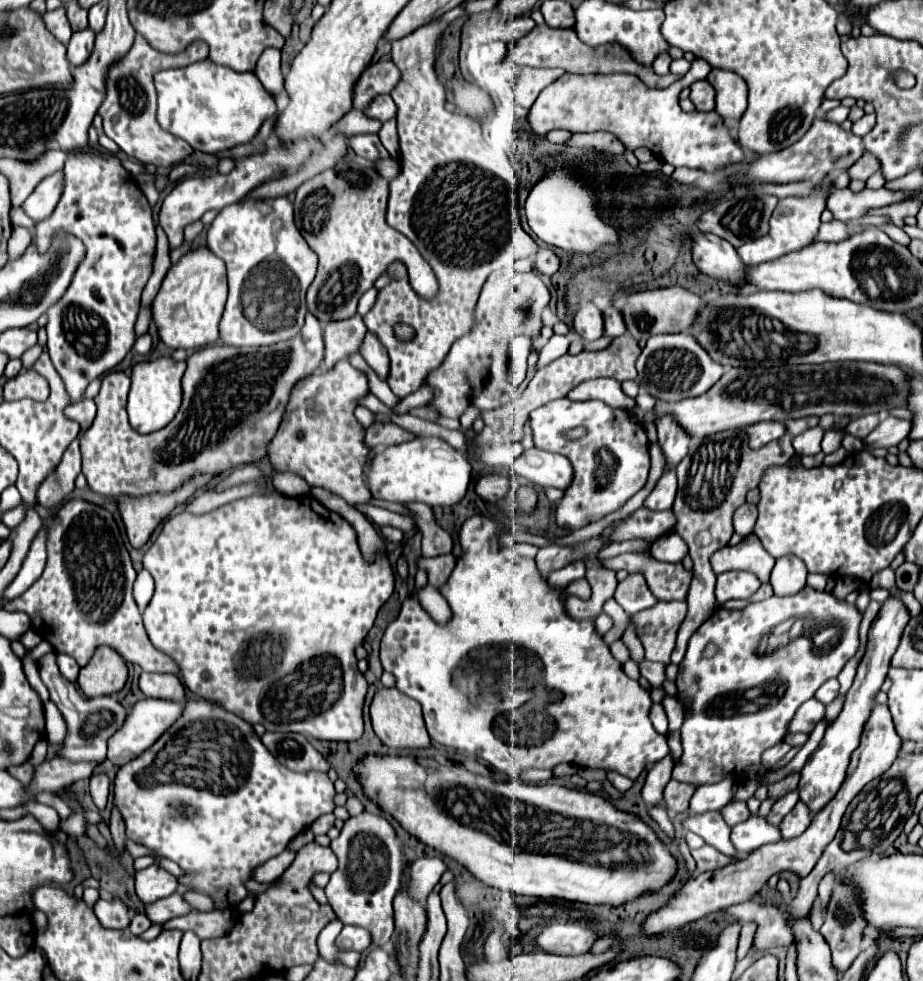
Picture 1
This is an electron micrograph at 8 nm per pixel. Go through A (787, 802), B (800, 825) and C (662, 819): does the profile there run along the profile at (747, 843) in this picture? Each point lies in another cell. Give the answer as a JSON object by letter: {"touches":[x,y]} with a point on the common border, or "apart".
{"A":{"touches":[771,821]},"B":{"touches":[780,832]},"C":"apart"}

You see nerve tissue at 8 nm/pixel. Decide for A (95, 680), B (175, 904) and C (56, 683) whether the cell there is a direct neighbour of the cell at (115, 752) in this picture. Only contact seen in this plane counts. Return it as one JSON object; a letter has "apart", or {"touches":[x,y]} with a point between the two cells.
{"A":"apart","B":"apart","C":{"touches":[115,732]}}

